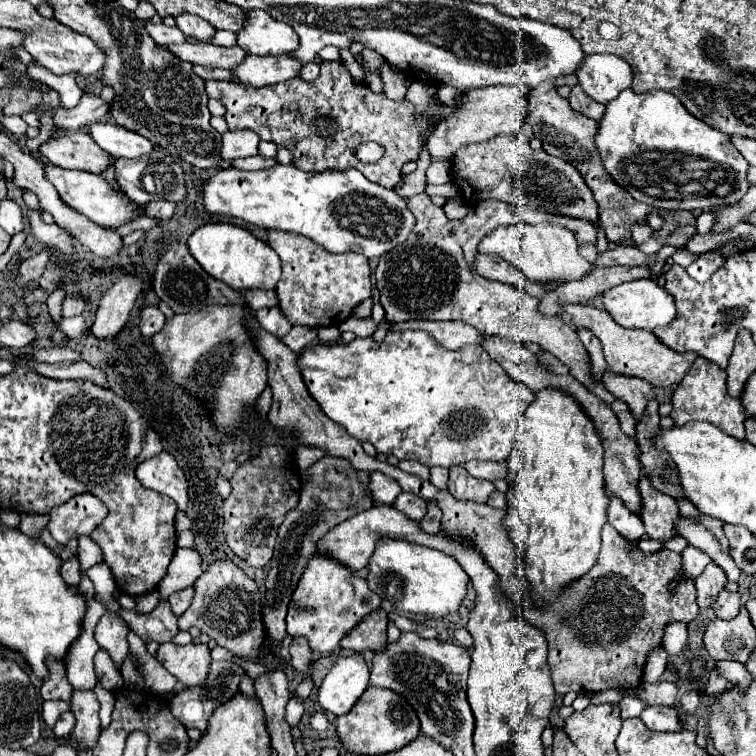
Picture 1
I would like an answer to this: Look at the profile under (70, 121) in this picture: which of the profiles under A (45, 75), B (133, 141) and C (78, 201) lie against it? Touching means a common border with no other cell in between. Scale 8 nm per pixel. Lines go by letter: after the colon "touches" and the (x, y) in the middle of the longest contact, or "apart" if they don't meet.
A: touches (74, 105)
B: touches (94, 123)
C: apart

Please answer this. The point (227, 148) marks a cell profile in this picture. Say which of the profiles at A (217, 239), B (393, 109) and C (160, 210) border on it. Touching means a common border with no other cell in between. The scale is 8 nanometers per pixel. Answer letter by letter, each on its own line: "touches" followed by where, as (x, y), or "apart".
A: apart
B: touches (247, 130)
C: apart

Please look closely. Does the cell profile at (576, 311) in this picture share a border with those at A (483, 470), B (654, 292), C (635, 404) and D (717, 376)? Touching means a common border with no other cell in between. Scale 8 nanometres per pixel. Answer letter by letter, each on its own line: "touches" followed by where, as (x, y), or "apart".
A: apart
B: touches (622, 325)
C: touches (632, 376)
D: touches (686, 373)

